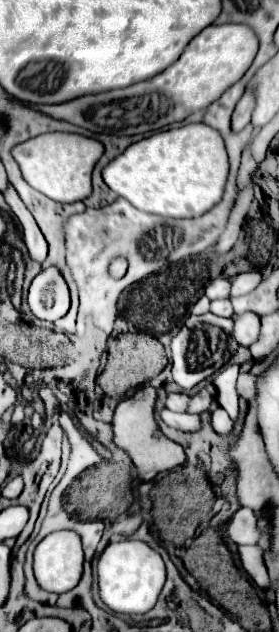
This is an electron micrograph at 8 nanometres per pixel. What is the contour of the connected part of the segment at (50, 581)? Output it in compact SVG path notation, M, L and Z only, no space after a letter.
M75 531L47 535L35 549L35 579L43 591L67 593L83 573L83 549Z

